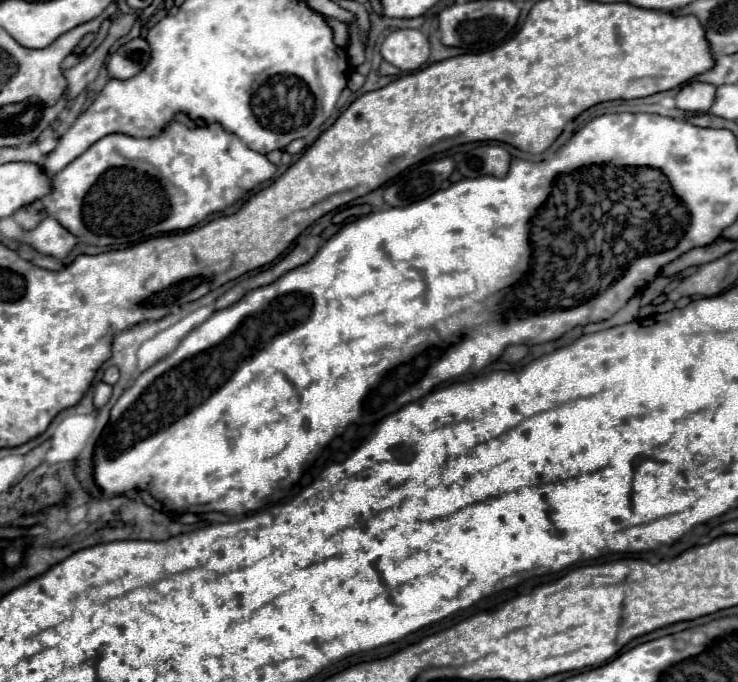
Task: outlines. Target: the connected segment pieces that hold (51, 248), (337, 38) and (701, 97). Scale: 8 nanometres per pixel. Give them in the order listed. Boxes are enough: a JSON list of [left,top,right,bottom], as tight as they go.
[[20,216,76,258],[326,18,348,46],[676,82,716,114]]

